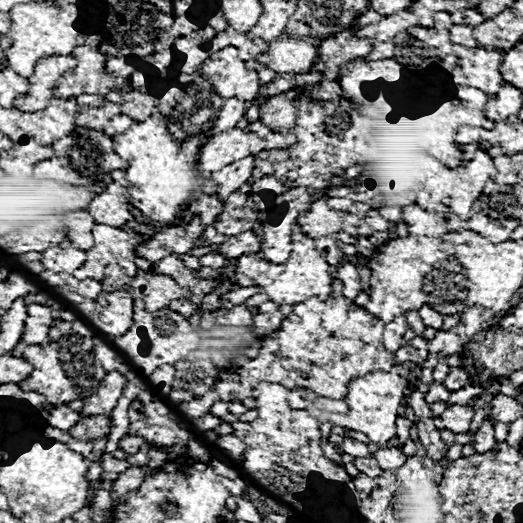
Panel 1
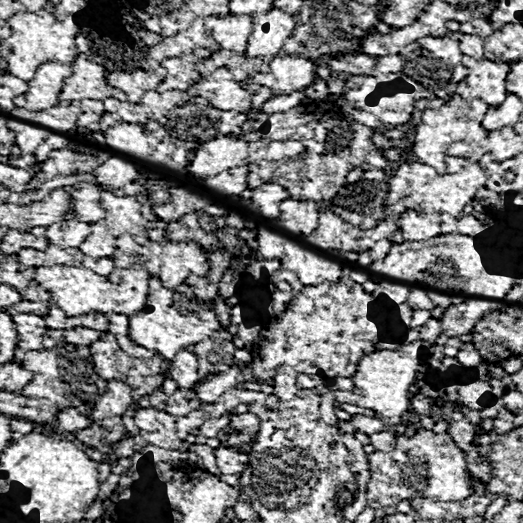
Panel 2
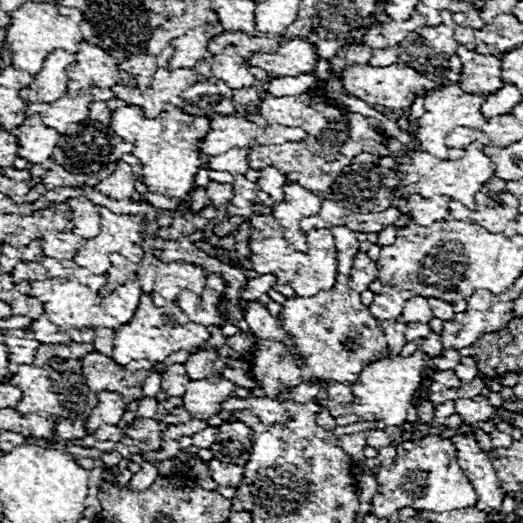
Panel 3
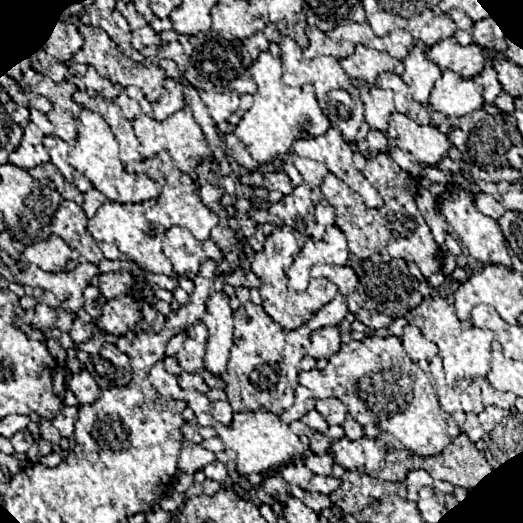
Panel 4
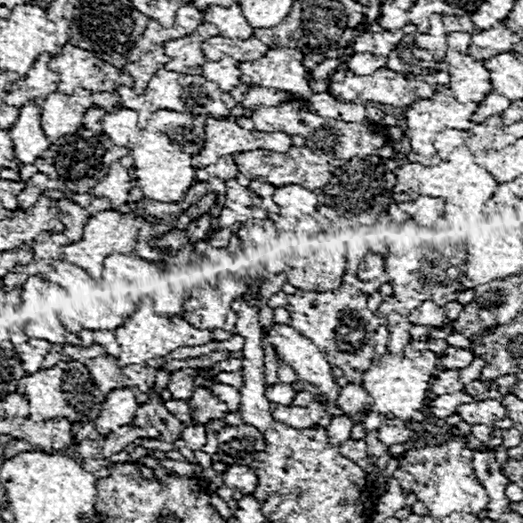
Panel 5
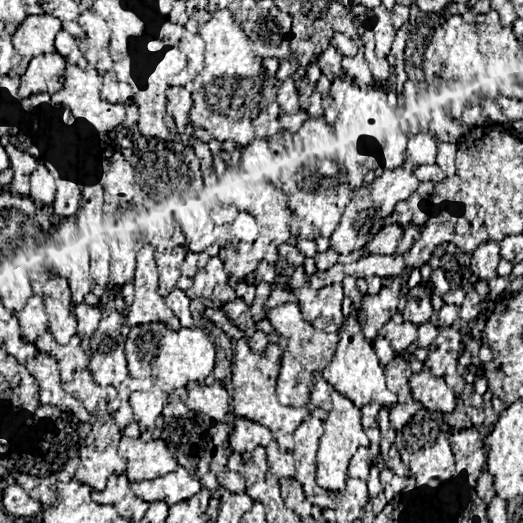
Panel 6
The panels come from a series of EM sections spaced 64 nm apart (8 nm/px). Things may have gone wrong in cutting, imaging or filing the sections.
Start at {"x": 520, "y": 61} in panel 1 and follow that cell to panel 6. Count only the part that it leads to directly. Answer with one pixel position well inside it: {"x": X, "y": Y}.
{"x": 37, "y": 34}

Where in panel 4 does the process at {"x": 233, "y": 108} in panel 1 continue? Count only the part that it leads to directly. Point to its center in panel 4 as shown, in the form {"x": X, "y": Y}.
{"x": 376, "y": 141}

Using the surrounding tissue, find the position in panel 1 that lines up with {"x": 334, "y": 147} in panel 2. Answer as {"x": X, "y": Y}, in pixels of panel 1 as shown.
{"x": 325, "y": 138}

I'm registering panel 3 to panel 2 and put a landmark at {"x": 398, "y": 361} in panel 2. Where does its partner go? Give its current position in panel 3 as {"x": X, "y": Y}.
{"x": 398, "y": 371}

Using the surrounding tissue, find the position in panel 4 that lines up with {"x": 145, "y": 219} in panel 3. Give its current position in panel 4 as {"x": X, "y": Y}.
{"x": 211, "y": 148}

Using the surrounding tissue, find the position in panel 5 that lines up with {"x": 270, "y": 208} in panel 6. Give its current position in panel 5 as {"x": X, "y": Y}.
{"x": 323, "y": 271}

